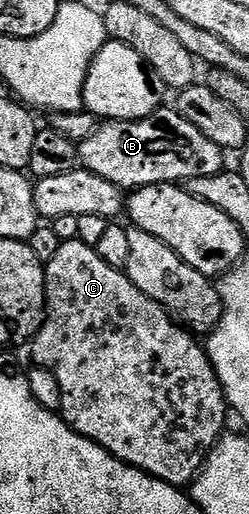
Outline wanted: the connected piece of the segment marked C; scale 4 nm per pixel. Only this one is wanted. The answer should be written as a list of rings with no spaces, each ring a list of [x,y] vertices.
[[[80,240],[76,242],[63,242],[59,252],[51,256],[51,260],[45,263],[45,324],[35,336],[37,350],[41,353],[40,365],[44,369],[53,371],[59,380],[59,386],[63,392],[60,415],[68,422],[69,427],[82,434],[84,438],[90,438],[98,442],[103,449],[111,452],[121,462],[134,466],[140,470],[146,470],[151,476],[163,480],[167,484],[178,488],[185,488],[196,478],[197,473],[205,467],[209,459],[209,453],[217,447],[217,441],[226,433],[225,413],[230,413],[231,407],[227,401],[225,387],[210,358],[210,352],[193,334],[192,329],[186,328],[180,321],[175,320],[165,307],[160,306],[151,296],[139,292],[135,284],[129,279],[125,270],[116,270],[103,256],[99,256],[96,248],[87,245]]]

